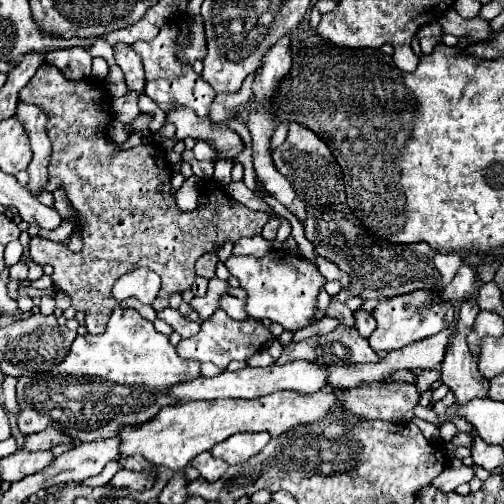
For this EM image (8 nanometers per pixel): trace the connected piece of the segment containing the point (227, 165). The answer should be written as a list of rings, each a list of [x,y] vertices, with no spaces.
[[[217,160],[214,165],[213,178],[222,183],[223,186],[229,185],[232,181],[233,164],[225,160]]]

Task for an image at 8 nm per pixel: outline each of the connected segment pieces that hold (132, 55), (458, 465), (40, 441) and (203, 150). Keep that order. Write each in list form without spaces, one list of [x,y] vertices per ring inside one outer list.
[[[116,44],[114,52],[116,62],[124,72],[126,86],[138,94],[144,94],[144,68],[140,64],[140,56],[136,56],[136,52],[132,52],[132,48],[124,44]]]
[[[450,460],[448,468],[444,468],[444,472],[432,482],[434,488],[440,490],[456,490],[456,486],[470,482],[474,478],[474,470],[470,466],[464,466],[462,460]]]
[[[44,428],[42,432],[26,436],[24,450],[50,450],[58,444],[72,444],[74,440],[56,428]]]
[[[202,140],[196,142],[196,146],[194,146],[194,156],[196,156],[198,160],[216,160],[216,158],[218,158],[216,152],[212,152],[212,146],[210,146],[210,144],[204,144]]]

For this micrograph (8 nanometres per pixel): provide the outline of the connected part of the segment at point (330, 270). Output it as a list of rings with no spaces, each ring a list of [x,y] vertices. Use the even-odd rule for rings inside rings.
[[[320,256],[316,258],[318,260],[318,270],[322,272],[322,276],[326,278],[326,282],[332,282],[332,280],[336,280],[336,282],[340,282],[342,284],[342,288],[346,288],[350,282],[348,282],[348,276],[344,276],[344,272],[340,272],[332,262],[328,262],[328,260],[322,260]]]

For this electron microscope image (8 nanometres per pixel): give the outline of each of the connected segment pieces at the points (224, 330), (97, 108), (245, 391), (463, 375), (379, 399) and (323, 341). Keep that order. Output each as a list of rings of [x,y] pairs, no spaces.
[[[216,310],[208,320],[202,322],[200,332],[194,338],[182,340],[178,344],[178,354],[186,360],[198,360],[198,362],[214,362],[220,368],[226,368],[232,360],[248,360],[254,352],[262,350],[264,344],[272,342],[272,332],[254,318],[246,320],[232,320],[224,310]]]
[[[44,64],[44,66],[38,68],[36,76],[18,92],[18,102],[34,104],[34,106],[38,106],[38,108],[46,114],[46,118],[48,118],[48,122],[46,122],[46,134],[48,134],[48,138],[50,138],[50,142],[52,142],[52,156],[50,156],[50,164],[48,164],[48,174],[50,174],[50,178],[48,178],[46,190],[48,190],[48,192],[54,192],[56,188],[64,186],[64,190],[66,190],[66,194],[68,194],[68,198],[70,198],[70,202],[72,202],[72,208],[76,210],[76,218],[80,220],[80,230],[82,230],[82,234],[84,234],[84,250],[79,253],[70,251],[68,246],[60,242],[44,240],[44,238],[32,238],[30,244],[28,244],[28,248],[30,248],[30,258],[32,258],[34,262],[38,262],[38,264],[50,264],[50,266],[54,268],[54,274],[52,274],[54,286],[72,298],[72,306],[74,306],[78,312],[84,312],[84,314],[86,314],[84,322],[86,322],[90,334],[102,334],[102,332],[106,330],[108,318],[110,318],[112,310],[114,310],[116,304],[118,304],[118,302],[114,300],[114,296],[112,296],[112,284],[114,284],[120,276],[124,276],[124,274],[128,274],[128,272],[132,272],[132,270],[136,270],[136,268],[140,268],[140,266],[146,266],[146,268],[154,270],[154,272],[162,278],[162,290],[160,290],[160,294],[158,294],[158,300],[154,300],[152,308],[154,308],[156,312],[160,312],[160,310],[164,310],[164,308],[168,306],[168,298],[170,298],[172,292],[184,292],[186,288],[190,288],[192,280],[196,278],[194,262],[196,262],[202,254],[220,250],[220,248],[224,246],[226,240],[236,242],[236,240],[240,240],[240,238],[244,238],[244,236],[258,236],[258,234],[262,232],[262,226],[264,226],[264,224],[268,222],[268,218],[270,218],[270,216],[264,214],[264,212],[254,212],[254,210],[244,208],[242,204],[234,202],[226,192],[222,192],[222,190],[218,190],[218,188],[216,188],[214,192],[212,192],[212,188],[206,188],[206,190],[204,190],[206,206],[200,206],[200,208],[196,208],[196,210],[192,210],[192,212],[180,212],[178,206],[176,206],[176,200],[174,200],[174,196],[172,196],[172,192],[170,192],[170,176],[172,176],[172,174],[170,174],[170,166],[168,166],[168,162],[166,162],[166,158],[164,158],[162,148],[154,148],[152,144],[144,144],[144,146],[136,146],[136,148],[126,150],[126,152],[118,152],[118,150],[116,150],[116,142],[108,140],[108,136],[106,136],[106,126],[110,126],[110,122],[112,122],[112,114],[110,114],[110,110],[108,110],[108,108],[110,108],[110,96],[108,96],[104,90],[100,90],[98,84],[94,84],[92,80],[80,80],[80,82],[64,80],[64,74],[62,74],[56,66]]]
[[[296,360],[296,362],[288,362],[284,366],[276,366],[270,364],[266,368],[242,368],[236,372],[224,370],[222,374],[214,376],[214,378],[196,378],[192,382],[184,382],[178,384],[174,388],[170,388],[170,392],[182,400],[216,400],[216,398],[244,398],[244,400],[254,400],[258,396],[268,396],[268,392],[278,392],[278,390],[296,390],[296,392],[304,392],[304,394],[312,394],[322,390],[328,384],[328,368],[324,368],[324,364],[316,364],[316,362],[308,362],[308,360]]]
[[[468,298],[462,302],[460,306],[460,314],[458,314],[458,320],[450,326],[452,328],[452,338],[448,342],[448,348],[446,348],[446,354],[444,354],[444,360],[442,360],[442,366],[440,366],[440,372],[442,372],[442,382],[456,394],[456,400],[458,404],[466,404],[468,400],[472,398],[486,398],[488,396],[488,380],[480,374],[478,370],[478,356],[470,352],[468,344],[466,344],[466,336],[476,320],[476,314],[480,312],[478,304],[474,298]]]
[[[360,384],[352,390],[332,392],[342,408],[354,416],[366,420],[386,420],[386,422],[410,422],[412,408],[416,406],[420,392],[414,384]]]
[[[336,326],[318,340],[318,358],[326,364],[356,364],[378,362],[380,356],[370,348],[368,340],[360,338],[356,328]]]

